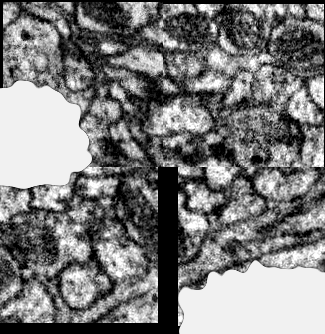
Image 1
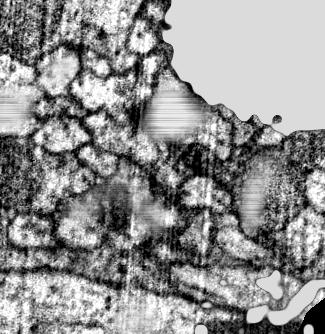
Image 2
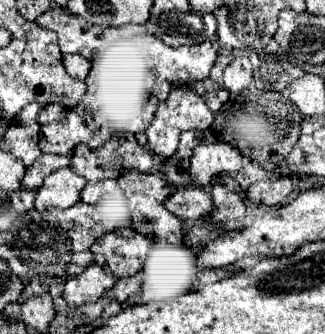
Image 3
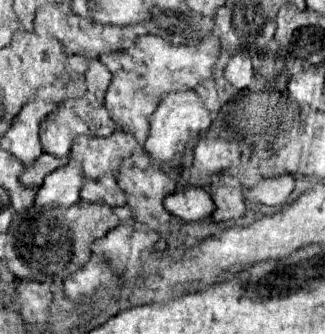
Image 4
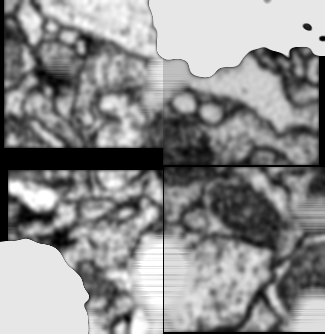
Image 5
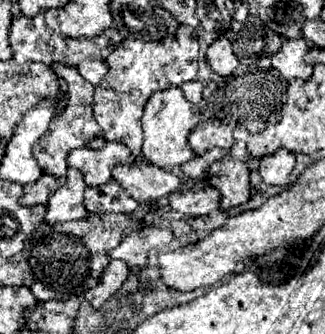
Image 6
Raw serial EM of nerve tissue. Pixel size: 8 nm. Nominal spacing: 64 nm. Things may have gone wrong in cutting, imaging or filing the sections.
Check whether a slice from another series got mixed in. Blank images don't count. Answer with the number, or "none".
5

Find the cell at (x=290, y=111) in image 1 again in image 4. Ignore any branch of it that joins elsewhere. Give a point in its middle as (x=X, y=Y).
(x=307, y=86)

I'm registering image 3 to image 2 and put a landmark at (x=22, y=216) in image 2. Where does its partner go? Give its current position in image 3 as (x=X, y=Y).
(x=70, y=283)

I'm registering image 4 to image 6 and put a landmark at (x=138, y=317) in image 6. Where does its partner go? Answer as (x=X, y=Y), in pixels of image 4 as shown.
(x=111, y=310)

